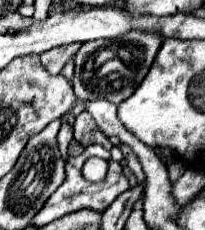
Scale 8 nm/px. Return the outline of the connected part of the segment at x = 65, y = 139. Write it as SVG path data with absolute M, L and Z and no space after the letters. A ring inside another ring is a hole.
M63 121L57 139L59 139L59 151L61 151L63 159L67 159L67 157L69 157L69 155L67 155L67 147L69 147L69 143L71 143L71 139L73 139L73 125L67 123L67 121Z

